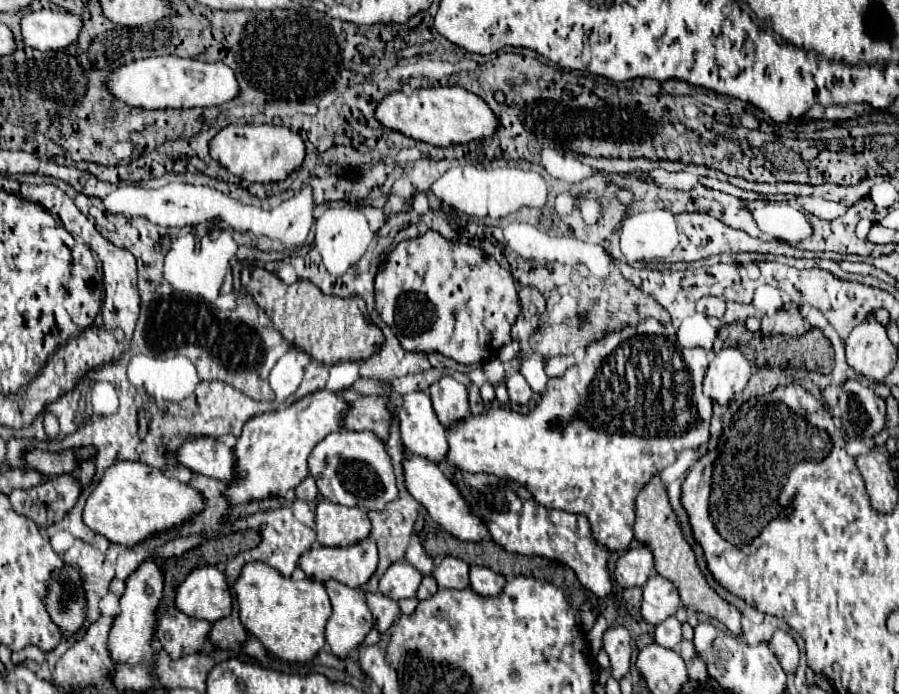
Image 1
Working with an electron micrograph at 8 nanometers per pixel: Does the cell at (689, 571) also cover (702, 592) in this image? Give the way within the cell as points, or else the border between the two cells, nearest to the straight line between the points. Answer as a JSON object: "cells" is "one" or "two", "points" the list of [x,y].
{"cells":"one","points":[[696,581]]}

